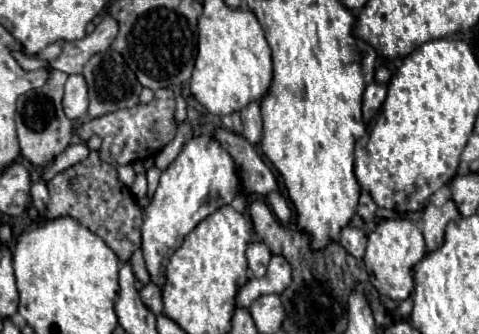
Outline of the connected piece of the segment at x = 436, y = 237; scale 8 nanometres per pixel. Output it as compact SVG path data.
M448 200L444 206L432 206L428 204L422 212L422 232L424 232L424 240L428 246L428 252L438 250L438 246L442 246L442 238L444 238L444 228L450 220L460 218L456 204L452 200Z

